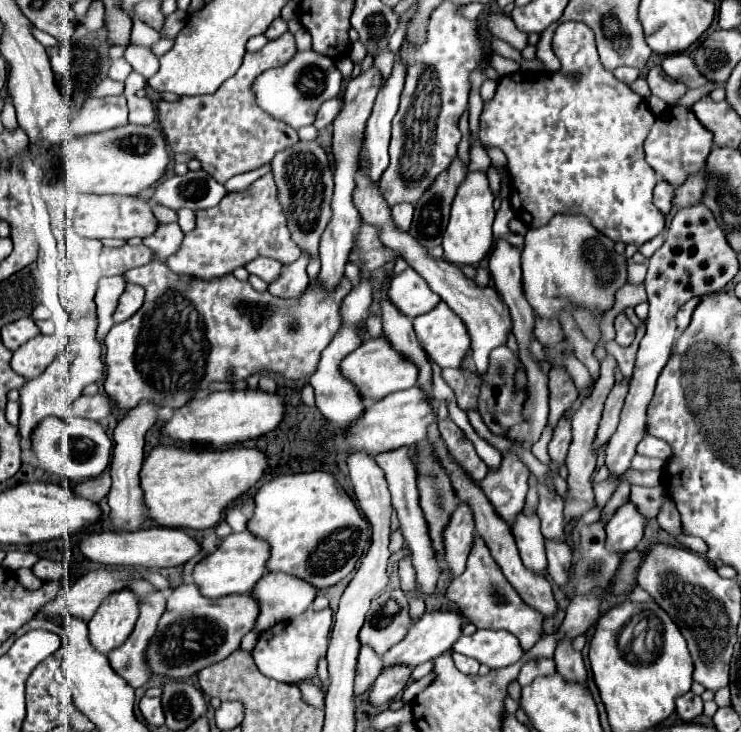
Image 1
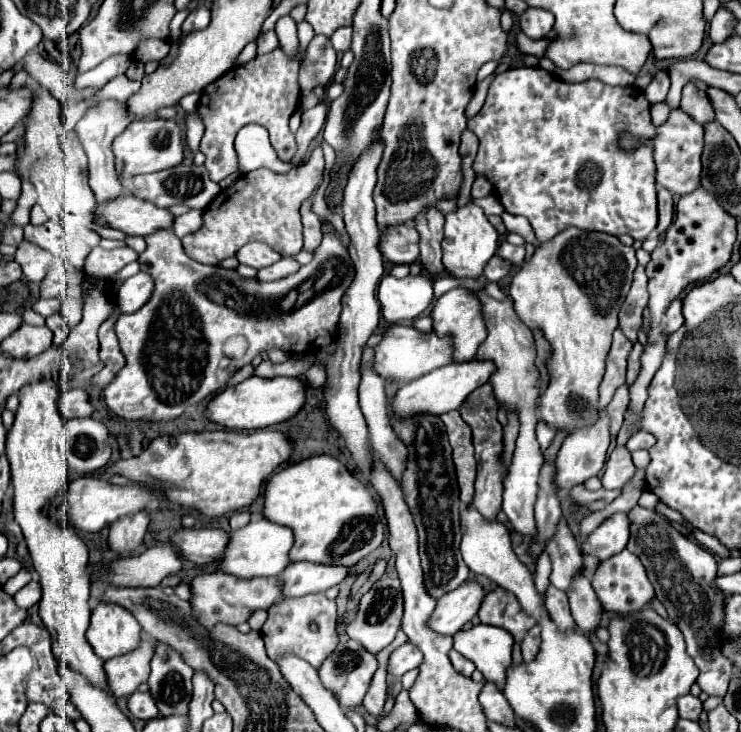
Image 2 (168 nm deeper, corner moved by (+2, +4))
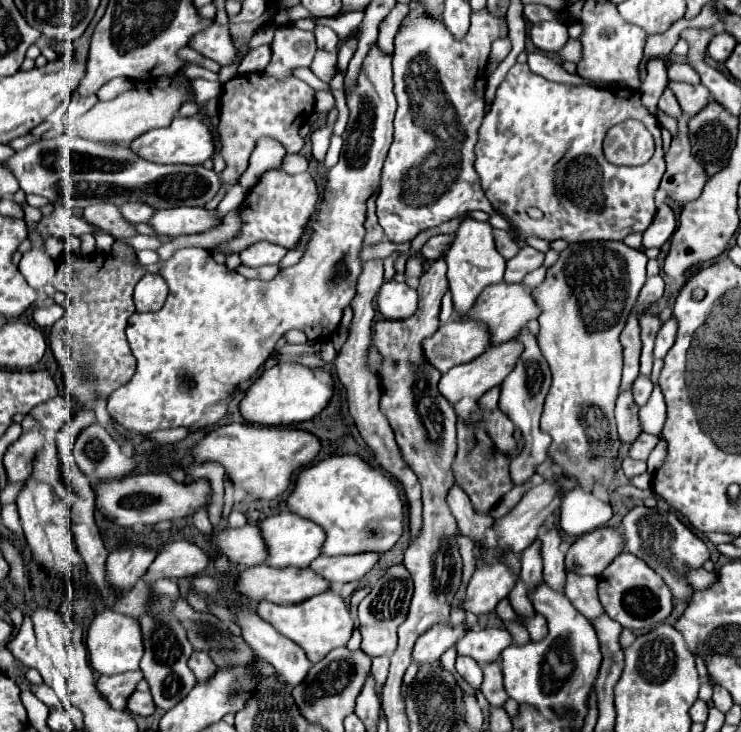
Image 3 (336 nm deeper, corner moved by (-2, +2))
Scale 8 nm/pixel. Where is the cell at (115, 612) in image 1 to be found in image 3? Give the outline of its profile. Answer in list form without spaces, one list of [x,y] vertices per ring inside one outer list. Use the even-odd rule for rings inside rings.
[[[105,610],[95,616],[91,622],[91,628],[87,632],[87,650],[89,650],[89,662],[91,666],[105,676],[129,672],[129,670],[139,670],[139,660],[143,656],[143,642],[141,642],[141,628],[139,622],[131,616]]]

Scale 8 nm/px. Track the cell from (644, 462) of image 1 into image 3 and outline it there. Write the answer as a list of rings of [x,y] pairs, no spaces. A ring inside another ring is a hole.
[[[625,458],[623,464],[621,464],[621,468],[623,468],[625,476],[631,478],[631,476],[639,476],[639,474],[643,474],[643,472],[647,470],[647,464],[645,464],[645,462],[637,462],[637,460],[633,462],[631,458]]]

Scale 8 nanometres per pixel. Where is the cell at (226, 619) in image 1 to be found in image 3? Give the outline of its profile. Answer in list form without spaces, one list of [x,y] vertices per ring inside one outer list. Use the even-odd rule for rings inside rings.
[[[253,566],[247,568],[239,574],[237,580],[237,592],[245,594],[249,600],[269,600],[275,604],[299,604],[303,600],[309,600],[311,596],[323,594],[331,588],[329,582],[325,582],[325,578],[317,576],[311,568],[295,568],[295,566],[287,566],[287,568],[273,568],[273,566]]]

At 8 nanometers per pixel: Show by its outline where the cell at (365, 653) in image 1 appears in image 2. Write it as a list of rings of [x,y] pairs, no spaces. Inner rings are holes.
[[[347,640],[323,662],[319,678],[327,690],[339,694],[341,706],[357,706],[369,690],[377,666],[379,662],[369,650],[357,640]]]

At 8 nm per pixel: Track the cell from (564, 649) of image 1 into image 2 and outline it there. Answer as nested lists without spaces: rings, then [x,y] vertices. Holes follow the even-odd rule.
[[[549,586],[549,590],[547,590],[547,600],[545,600],[545,608],[547,608],[549,618],[553,620],[553,624],[555,624],[561,632],[571,630],[571,628],[577,628],[577,624],[575,624],[573,618],[571,618],[569,602],[567,602],[567,596],[565,596],[563,590],[557,590],[555,586]]]

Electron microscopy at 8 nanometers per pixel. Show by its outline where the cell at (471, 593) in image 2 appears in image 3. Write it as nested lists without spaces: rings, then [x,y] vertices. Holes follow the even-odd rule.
[[[501,562],[477,568],[473,578],[469,580],[463,606],[475,616],[487,614],[495,610],[497,602],[503,600],[515,584],[517,576],[513,576],[513,572],[509,572],[509,568],[505,568],[505,564]]]

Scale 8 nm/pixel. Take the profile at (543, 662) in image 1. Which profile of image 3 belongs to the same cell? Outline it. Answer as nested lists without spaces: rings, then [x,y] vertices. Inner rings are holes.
[[[536,613],[533,618],[528,620],[526,628],[529,634],[531,634],[531,640],[533,640],[533,642],[541,640],[541,638],[548,633],[546,619],[539,613]]]

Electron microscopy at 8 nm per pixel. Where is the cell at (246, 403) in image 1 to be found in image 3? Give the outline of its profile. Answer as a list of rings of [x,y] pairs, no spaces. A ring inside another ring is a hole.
[[[281,362],[265,370],[251,384],[247,396],[241,400],[241,414],[245,420],[253,424],[289,426],[317,416],[329,404],[333,392],[335,392],[335,382],[331,372],[323,368],[307,368],[297,362]]]

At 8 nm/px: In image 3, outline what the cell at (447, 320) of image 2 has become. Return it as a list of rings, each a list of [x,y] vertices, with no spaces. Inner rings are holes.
[[[499,282],[499,284],[487,286],[485,292],[481,292],[477,304],[473,306],[473,312],[469,312],[465,318],[483,320],[491,330],[491,344],[501,344],[515,338],[527,326],[527,322],[537,318],[539,314],[541,314],[541,308],[535,304],[529,288],[525,288],[523,284]]]

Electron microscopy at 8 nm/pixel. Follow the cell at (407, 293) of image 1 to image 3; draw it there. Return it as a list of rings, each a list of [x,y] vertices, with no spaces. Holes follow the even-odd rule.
[[[389,280],[377,292],[377,310],[391,320],[409,318],[417,310],[417,292],[409,288],[405,282]]]

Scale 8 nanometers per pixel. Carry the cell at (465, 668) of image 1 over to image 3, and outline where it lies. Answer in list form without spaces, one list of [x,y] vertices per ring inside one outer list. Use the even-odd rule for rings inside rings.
[[[457,656],[455,670],[457,670],[457,672],[459,672],[459,676],[461,676],[465,682],[469,682],[473,688],[479,688],[479,686],[481,686],[483,672],[481,672],[481,666],[479,666],[473,658]]]

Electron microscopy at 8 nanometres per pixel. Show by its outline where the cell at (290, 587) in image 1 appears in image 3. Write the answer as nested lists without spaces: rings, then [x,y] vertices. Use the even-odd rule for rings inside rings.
[[[361,552],[357,556],[319,556],[311,568],[331,584],[345,584],[363,580],[365,574],[379,562],[381,554]]]

